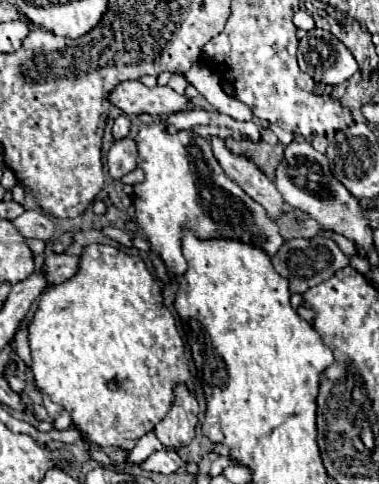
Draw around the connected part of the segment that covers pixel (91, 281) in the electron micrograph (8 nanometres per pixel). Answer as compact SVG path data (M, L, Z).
M89 245L85 247L83 255L81 255L81 263L79 263L79 273L75 277L71 277L69 281L61 283L61 285L53 285L47 287L41 297L39 297L39 305L37 311L29 323L29 345L31 345L31 371L35 375L35 383L39 387L41 393L49 395L49 399L57 405L61 405L73 419L73 425L87 437L87 441L95 443L97 447L119 447L119 449L133 449L135 441L139 437L143 437L145 433L153 431L153 427L167 415L171 401L173 401L173 387L177 383L185 383L189 389L193 389L191 383L191 373L189 373L189 363L185 359L185 349L183 349L183 341L175 329L175 319L171 315L171 311L163 305L163 297L161 297L161 287L157 283L157 279L153 277L153 273L147 269L147 265L143 263L141 257L137 255L127 255L125 251L111 247L111 245Z

